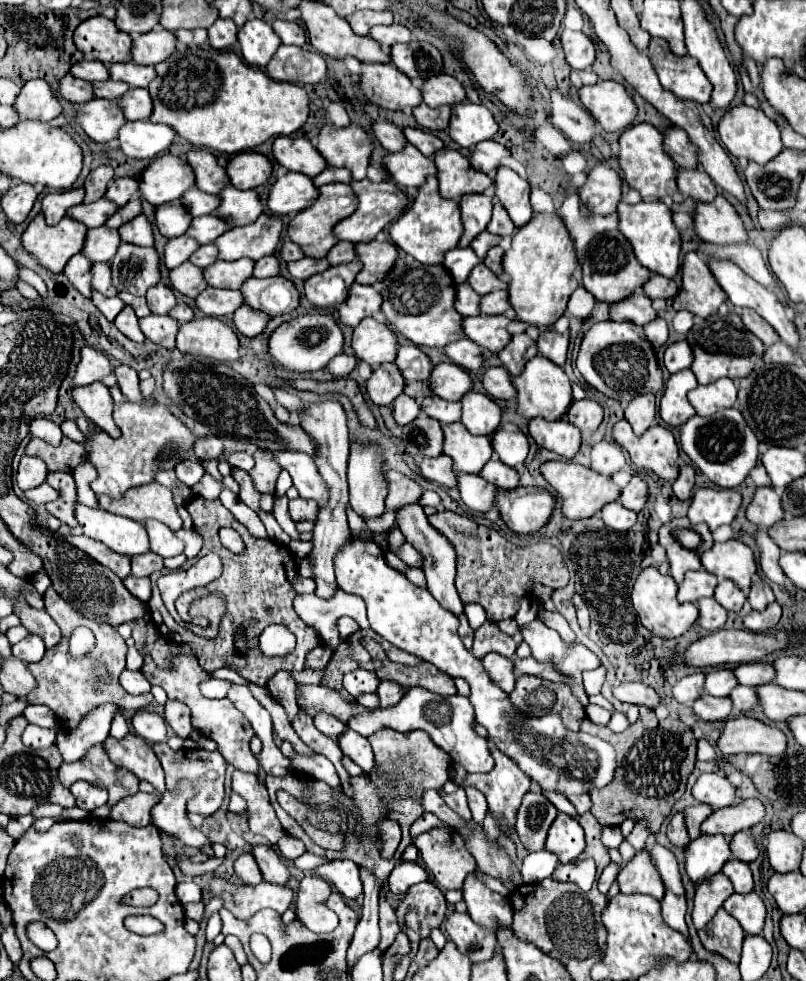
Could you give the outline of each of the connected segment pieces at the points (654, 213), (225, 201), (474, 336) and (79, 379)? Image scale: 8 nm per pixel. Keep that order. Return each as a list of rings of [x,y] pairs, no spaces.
[[[640,202],[640,204],[618,204],[620,216],[620,232],[628,236],[636,258],[650,272],[662,274],[666,278],[674,278],[680,268],[680,234],[672,222],[672,210],[662,202]]]
[[[228,186],[224,188],[224,192],[220,192],[220,198],[222,202],[216,214],[226,218],[232,226],[252,224],[264,212],[264,206],[256,190],[238,190],[234,186]]]
[[[472,316],[462,322],[466,336],[490,352],[500,352],[510,342],[508,324],[506,316]]]
[[[84,346],[82,360],[80,360],[76,376],[74,376],[74,384],[86,386],[86,384],[92,384],[96,380],[102,380],[108,374],[112,374],[112,366],[110,366],[108,356],[92,346]]]

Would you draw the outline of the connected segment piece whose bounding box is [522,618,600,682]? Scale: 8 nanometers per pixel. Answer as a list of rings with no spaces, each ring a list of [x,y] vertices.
[[[538,618],[522,628],[524,640],[532,648],[532,656],[542,662],[552,662],[566,676],[580,682],[580,672],[598,668],[600,660],[584,644],[566,644],[552,628],[544,626]]]

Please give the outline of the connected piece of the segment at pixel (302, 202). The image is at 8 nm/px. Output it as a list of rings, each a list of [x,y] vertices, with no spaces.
[[[288,172],[282,178],[278,178],[276,184],[272,186],[268,208],[276,216],[298,214],[304,208],[308,208],[318,198],[318,194],[320,192],[314,186],[312,178],[298,172]]]

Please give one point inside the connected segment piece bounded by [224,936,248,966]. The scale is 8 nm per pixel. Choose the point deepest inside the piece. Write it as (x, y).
(232, 942)

